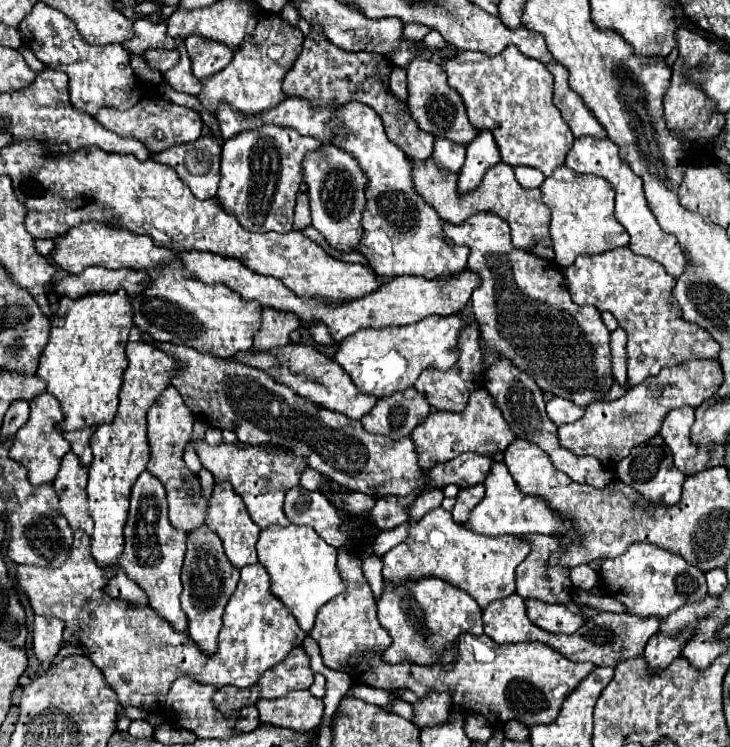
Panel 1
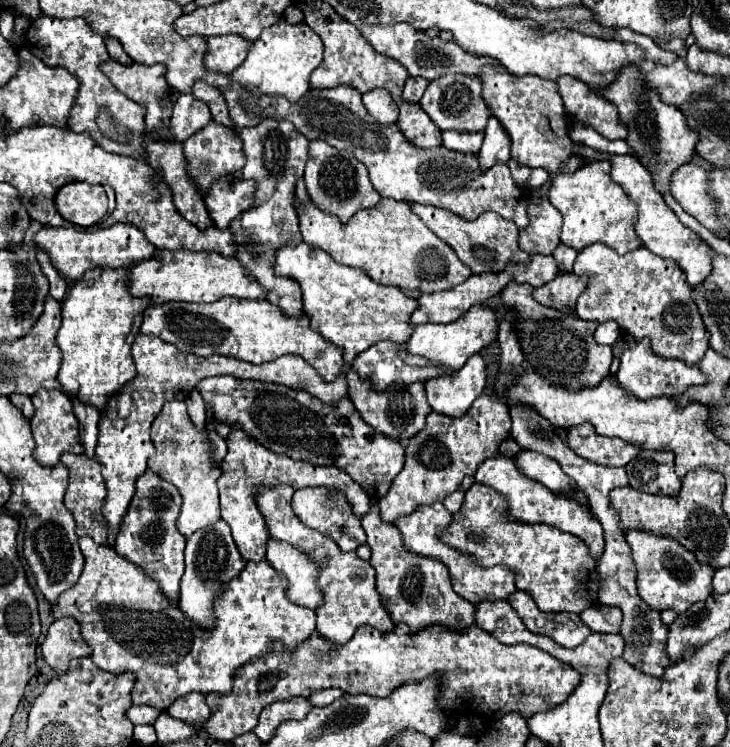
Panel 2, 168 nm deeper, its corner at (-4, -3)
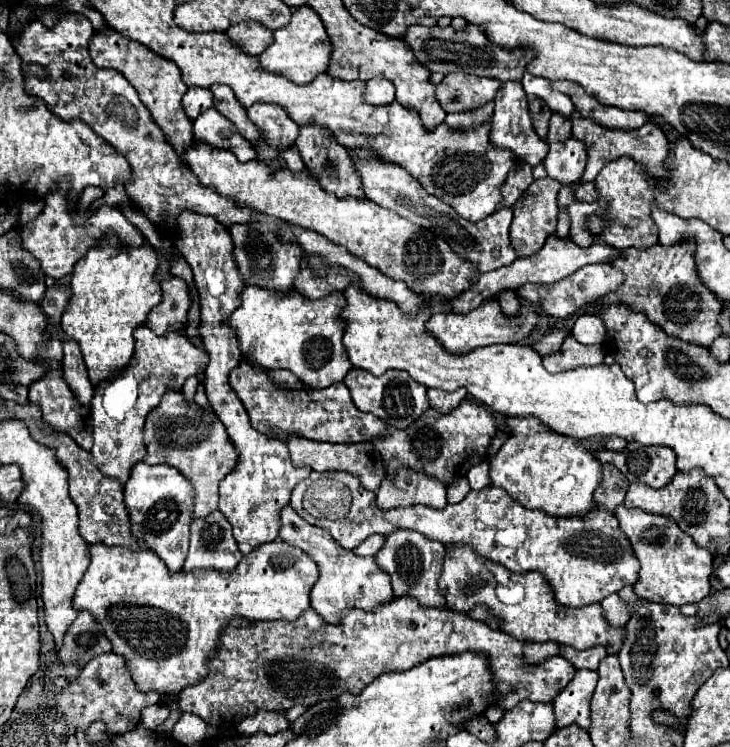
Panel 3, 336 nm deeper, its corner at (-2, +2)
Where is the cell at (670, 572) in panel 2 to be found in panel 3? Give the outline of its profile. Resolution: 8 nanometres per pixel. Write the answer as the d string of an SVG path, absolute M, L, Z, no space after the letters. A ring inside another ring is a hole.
M618 507L620 529L632 543L634 555L640 561L640 577L634 583L634 593L642 599L666 605L682 605L682 603L698 603L702 595L710 593L710 575L714 557L710 551L696 547L696 543L678 529L678 525L670 517L652 515L642 509Z

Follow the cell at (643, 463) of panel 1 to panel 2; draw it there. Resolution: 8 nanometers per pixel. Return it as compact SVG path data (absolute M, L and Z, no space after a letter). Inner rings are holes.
M642 450L626 466L630 486L650 494L676 496L680 490L680 478L674 472L674 454L658 450Z

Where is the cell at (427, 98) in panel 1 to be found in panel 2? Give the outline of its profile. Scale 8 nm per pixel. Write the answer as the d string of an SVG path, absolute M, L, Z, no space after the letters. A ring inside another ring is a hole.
M450 74L430 82L428 90L420 100L422 110L432 118L440 130L458 130L458 132L482 132L488 122L488 106L480 100L480 80L466 74Z

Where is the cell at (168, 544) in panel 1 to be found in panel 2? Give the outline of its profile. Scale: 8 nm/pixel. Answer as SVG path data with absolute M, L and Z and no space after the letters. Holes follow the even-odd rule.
M146 470L136 480L136 494L130 502L128 512L122 518L120 532L114 544L114 550L120 556L146 570L146 574L152 576L162 586L162 592L170 596L174 602L178 600L180 594L180 578L184 574L184 546L186 546L186 538L176 528L180 506L182 496L178 488L162 480L152 470Z

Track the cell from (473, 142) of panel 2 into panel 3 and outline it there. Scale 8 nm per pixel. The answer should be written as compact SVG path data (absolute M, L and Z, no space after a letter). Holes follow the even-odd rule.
M488 103L486 107L480 107L478 111L464 111L464 113L450 113L446 115L444 123L452 129L470 129L470 127L478 127L482 123L486 123L490 119L490 111L492 111L492 103Z

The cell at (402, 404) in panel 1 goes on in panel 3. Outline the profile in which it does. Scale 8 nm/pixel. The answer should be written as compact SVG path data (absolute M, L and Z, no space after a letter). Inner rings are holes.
M352 369L352 371L348 371L344 383L350 389L352 401L360 411L380 415L380 419L384 419L390 427L396 427L396 429L410 427L428 409L426 387L416 383L406 371L390 369L384 375L376 377L366 369Z

